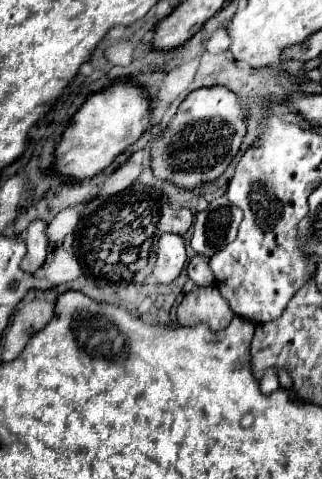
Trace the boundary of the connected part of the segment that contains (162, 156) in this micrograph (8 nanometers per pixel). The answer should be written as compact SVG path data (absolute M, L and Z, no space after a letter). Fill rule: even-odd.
M203 87L189 93L189 97L179 105L163 137L153 145L151 167L155 177L171 181L183 189L215 181L239 151L245 135L243 117L245 113L239 99L225 87Z

